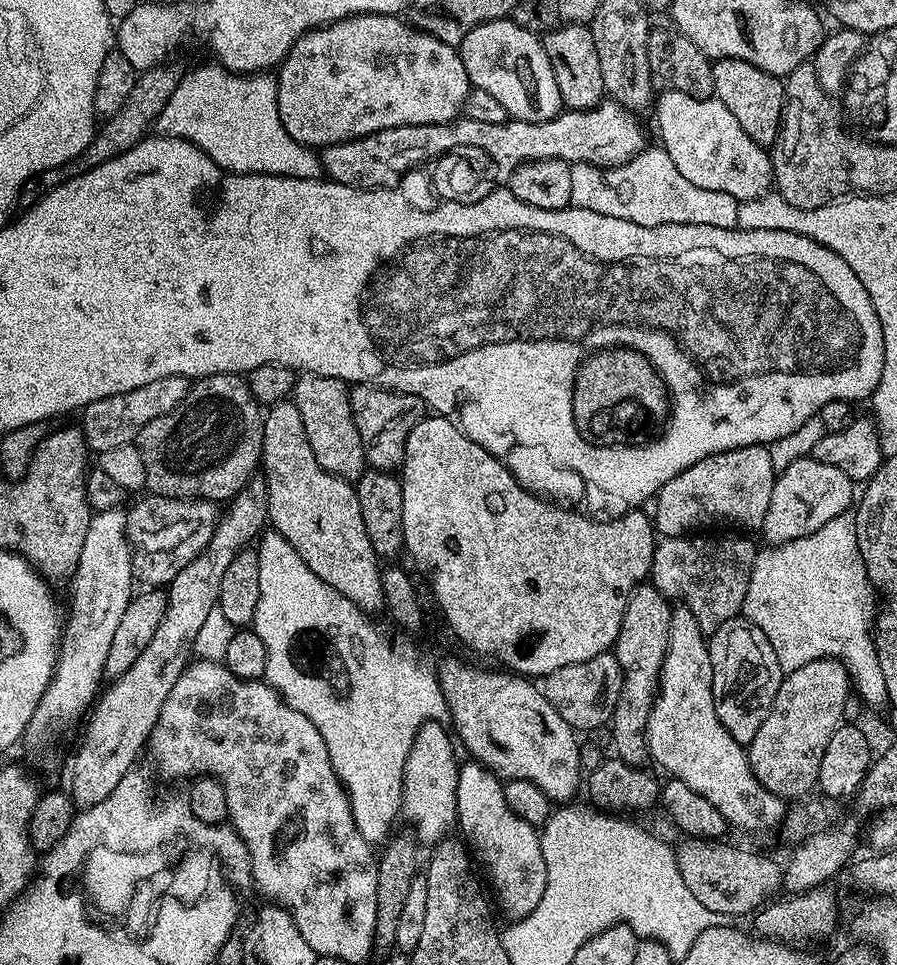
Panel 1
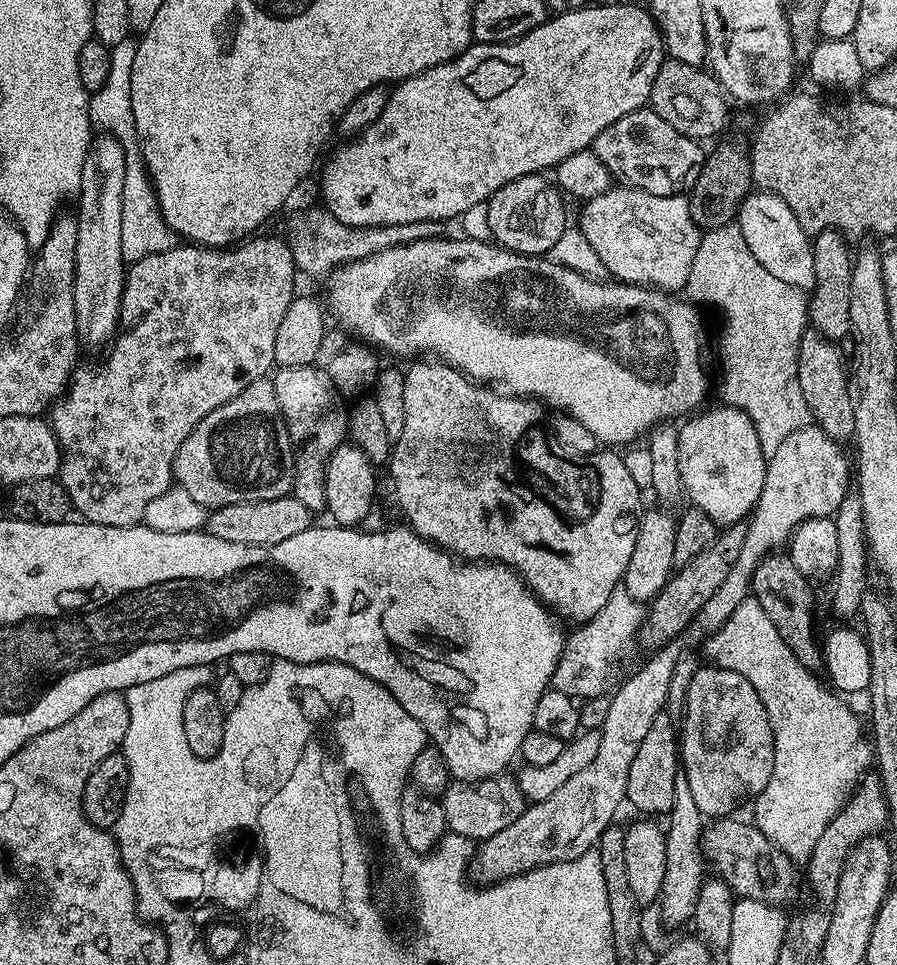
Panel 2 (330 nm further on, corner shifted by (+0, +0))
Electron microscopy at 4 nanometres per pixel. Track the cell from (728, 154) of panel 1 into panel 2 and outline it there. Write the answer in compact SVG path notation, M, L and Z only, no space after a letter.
M751 191L740 204L736 222L742 228L751 252L765 269L781 281L811 291L816 284L812 240L809 233L802 230L797 216L782 198L772 192Z

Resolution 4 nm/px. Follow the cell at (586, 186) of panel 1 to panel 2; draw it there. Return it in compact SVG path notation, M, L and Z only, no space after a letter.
M613 186L598 194L598 198L583 201L578 227L586 234L586 242L602 262L604 272L617 281L643 284L662 292L679 293L687 286L694 256L698 253L702 230L694 222L688 205L688 196L659 196L644 192L641 188Z

